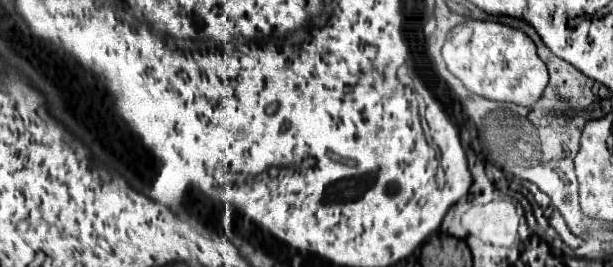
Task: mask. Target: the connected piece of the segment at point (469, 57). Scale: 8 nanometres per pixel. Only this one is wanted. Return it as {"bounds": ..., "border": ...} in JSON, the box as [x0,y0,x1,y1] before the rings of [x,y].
{"bounds":[443,21,547,105],"border":[[[463,21],[447,37],[443,45],[447,69],[461,83],[481,97],[501,103],[531,105],[543,95],[547,85],[547,67],[537,57],[535,43],[515,27],[497,21]]]}

